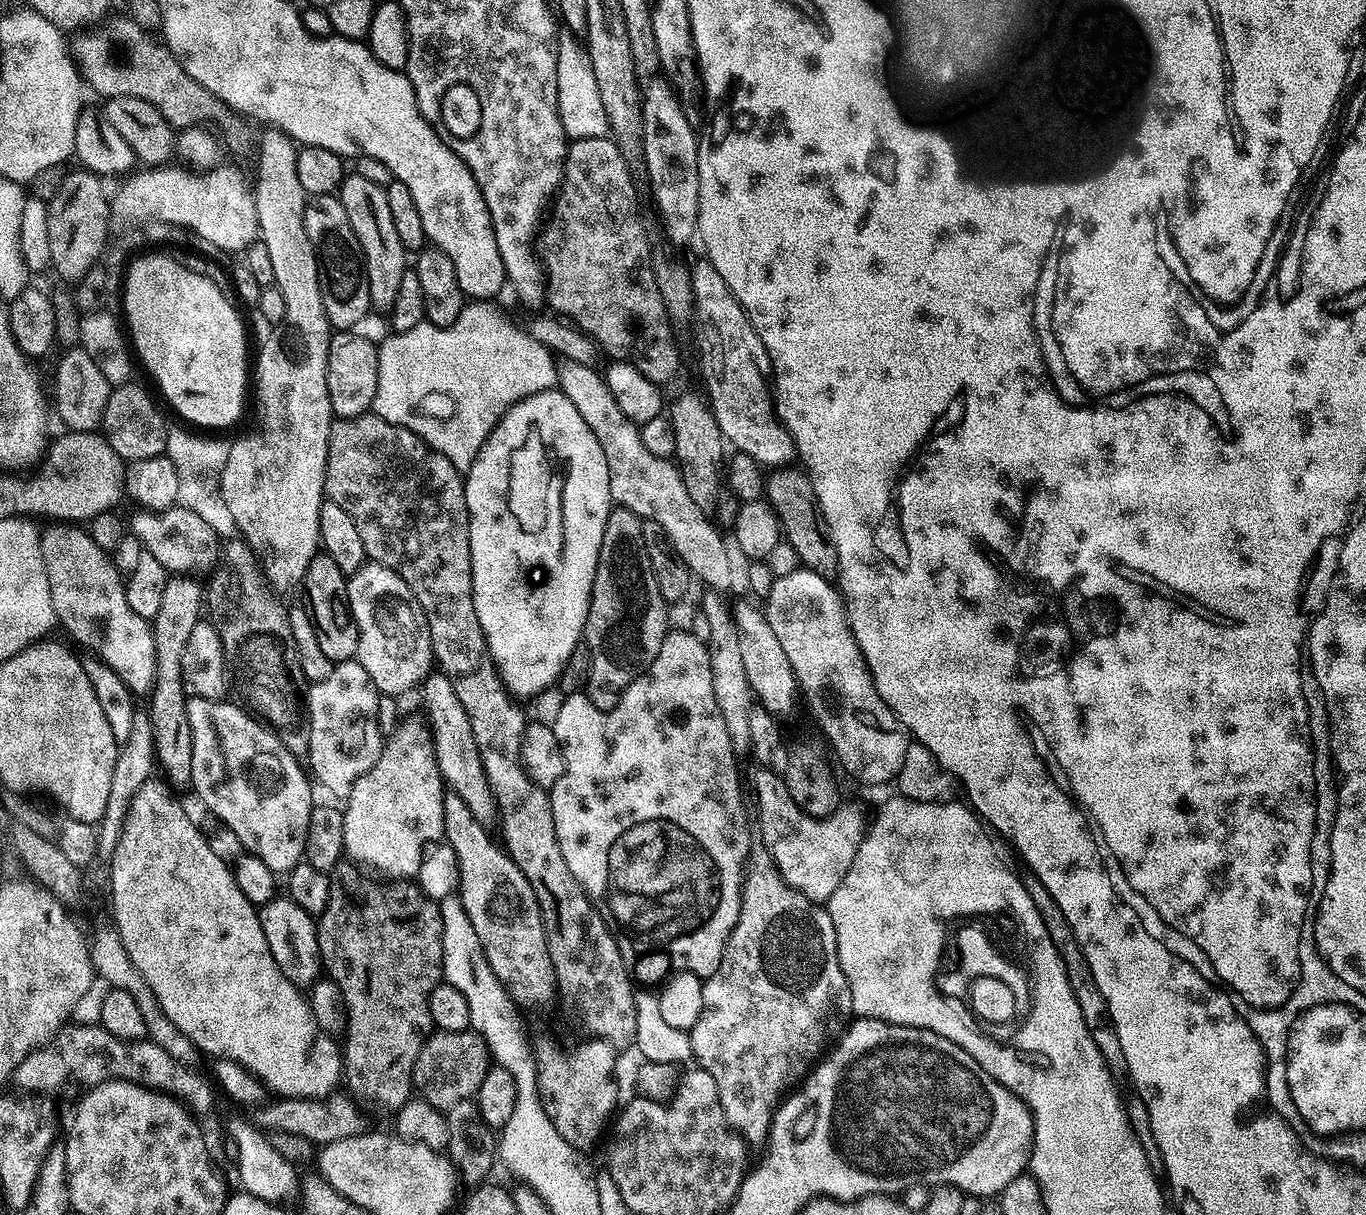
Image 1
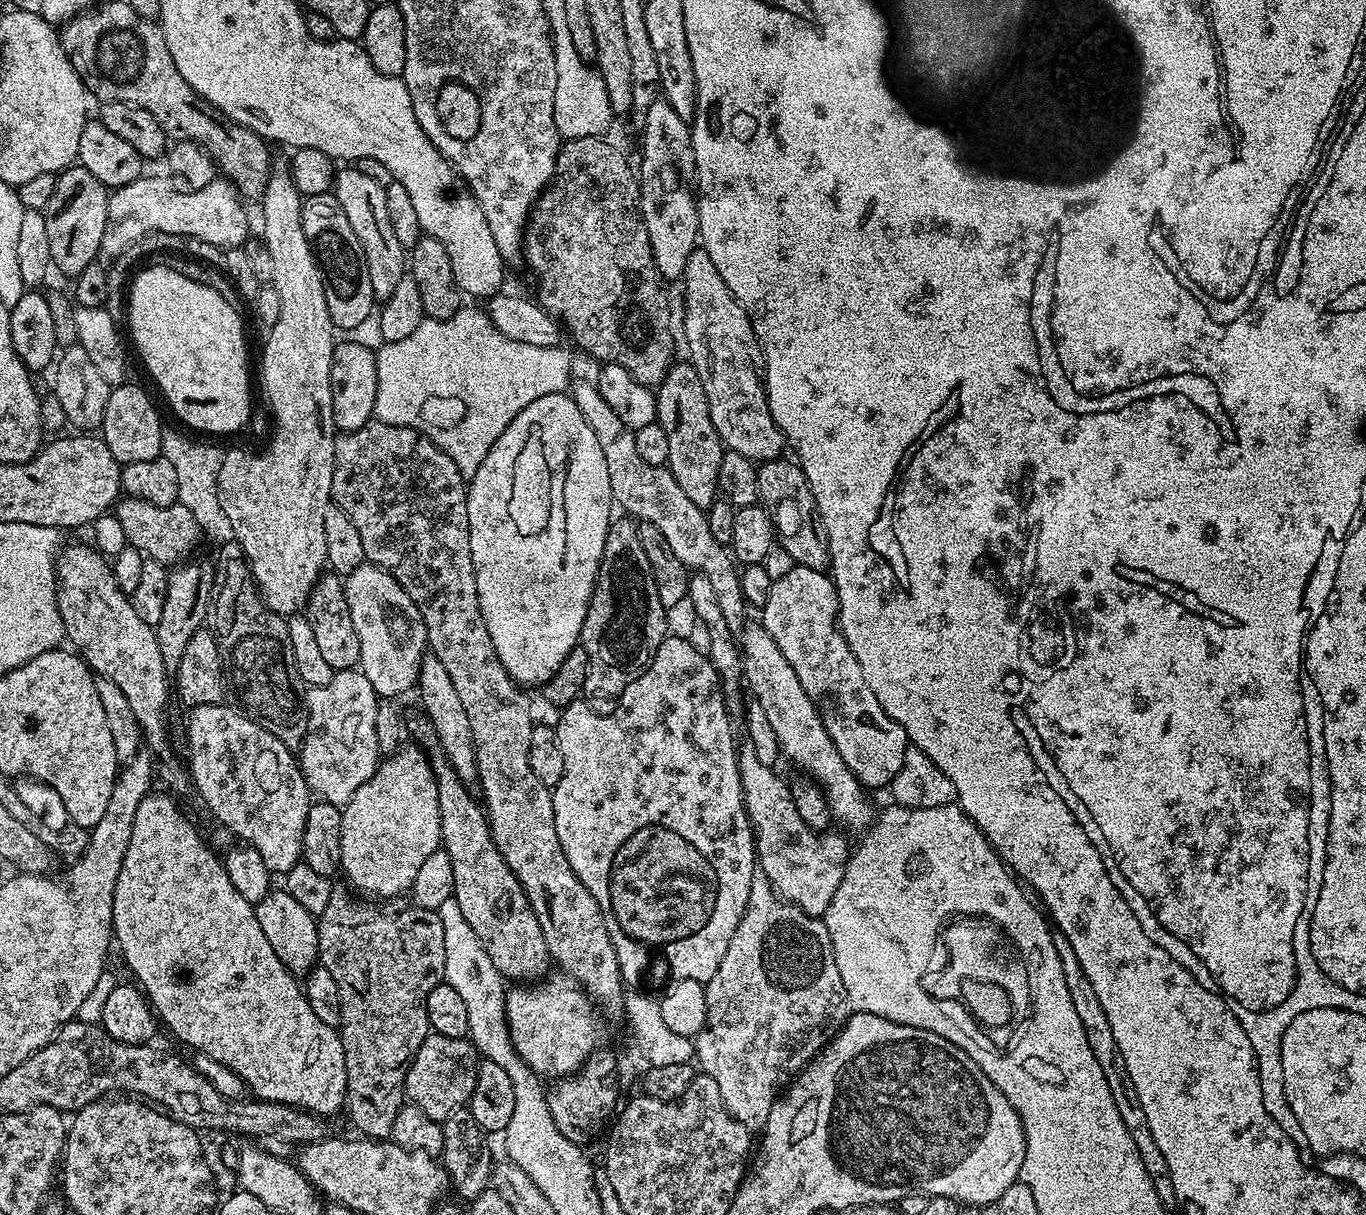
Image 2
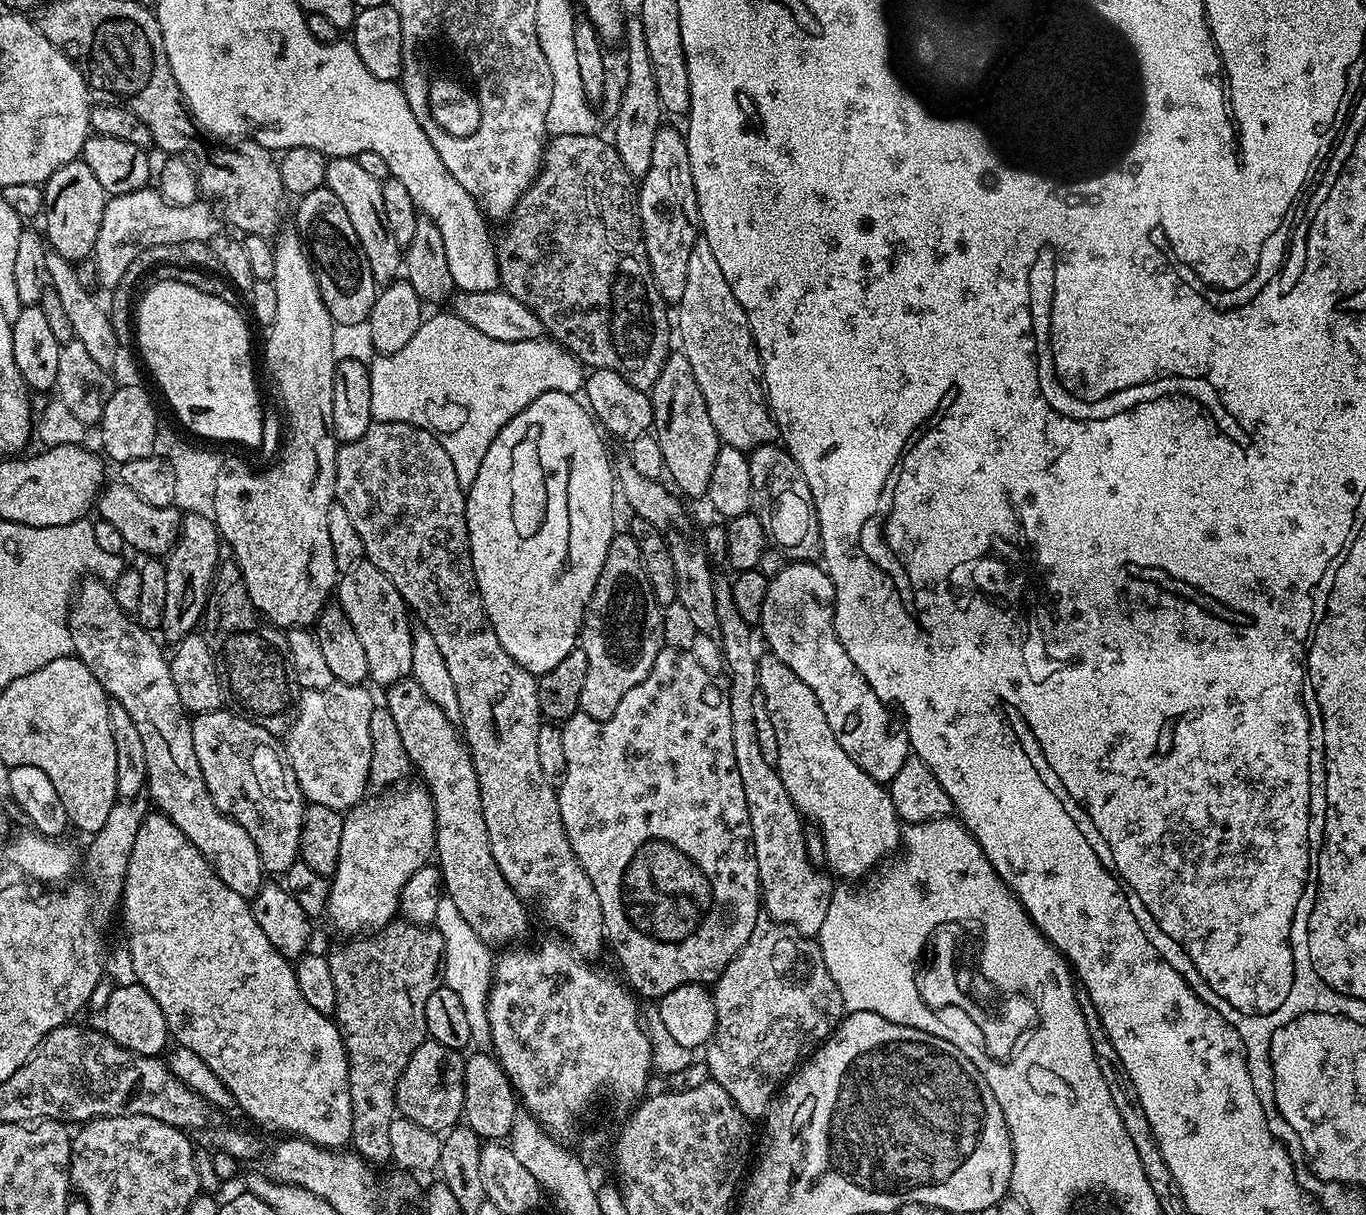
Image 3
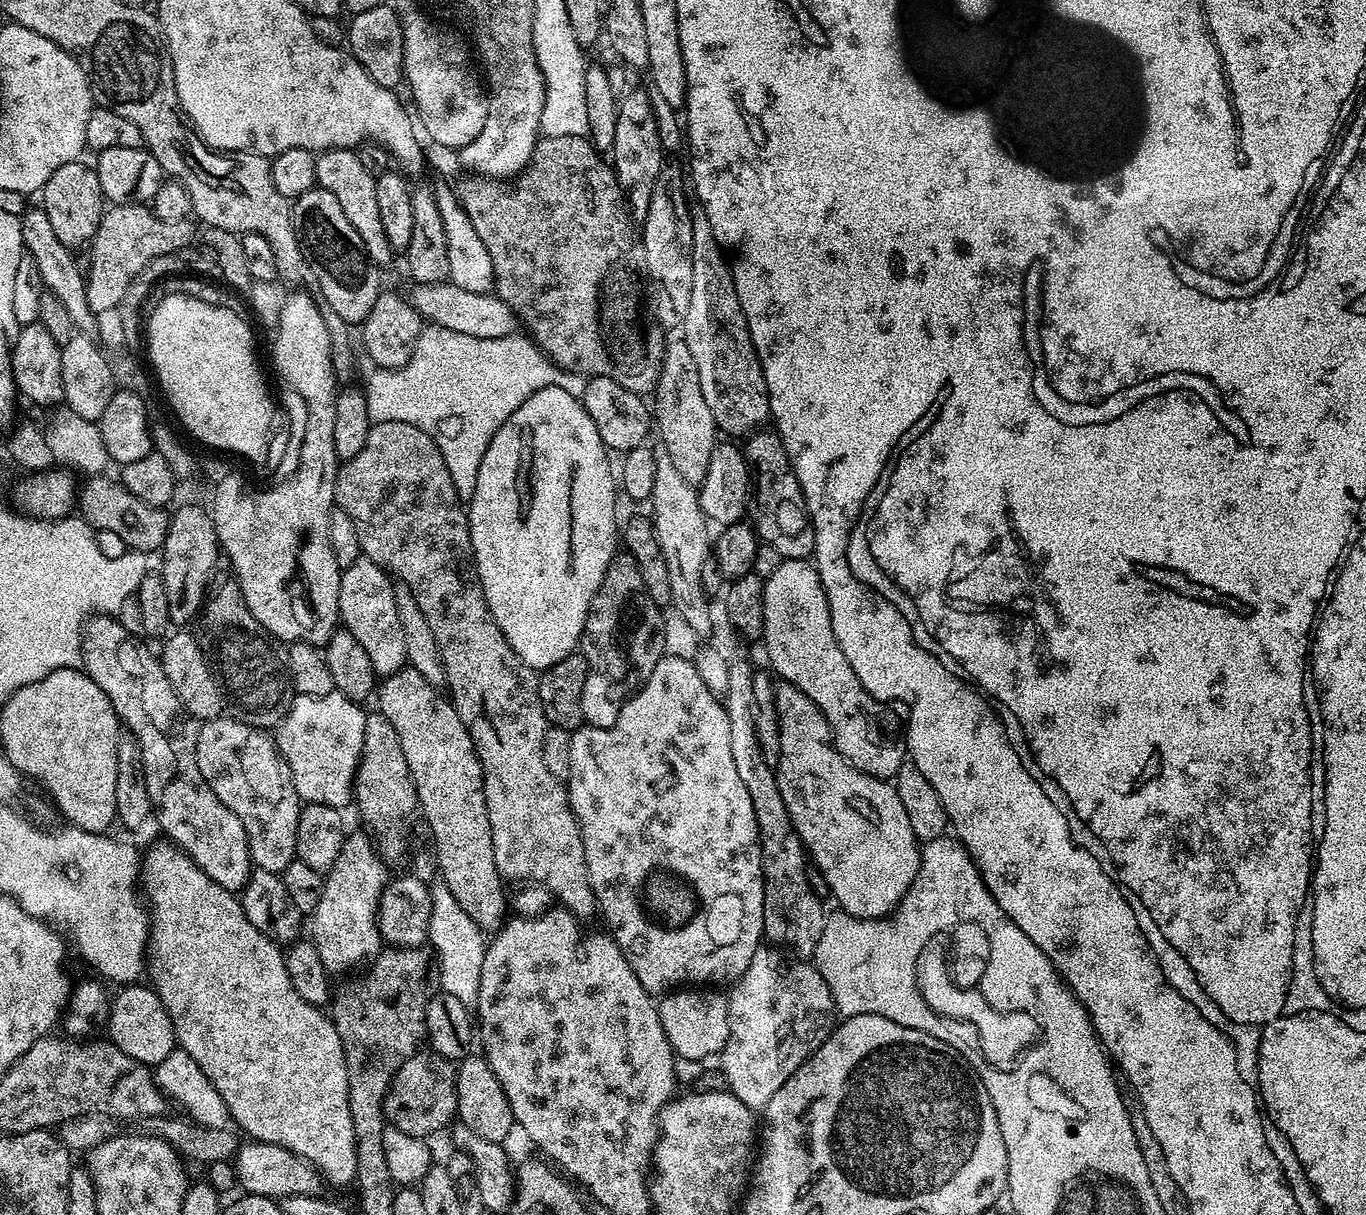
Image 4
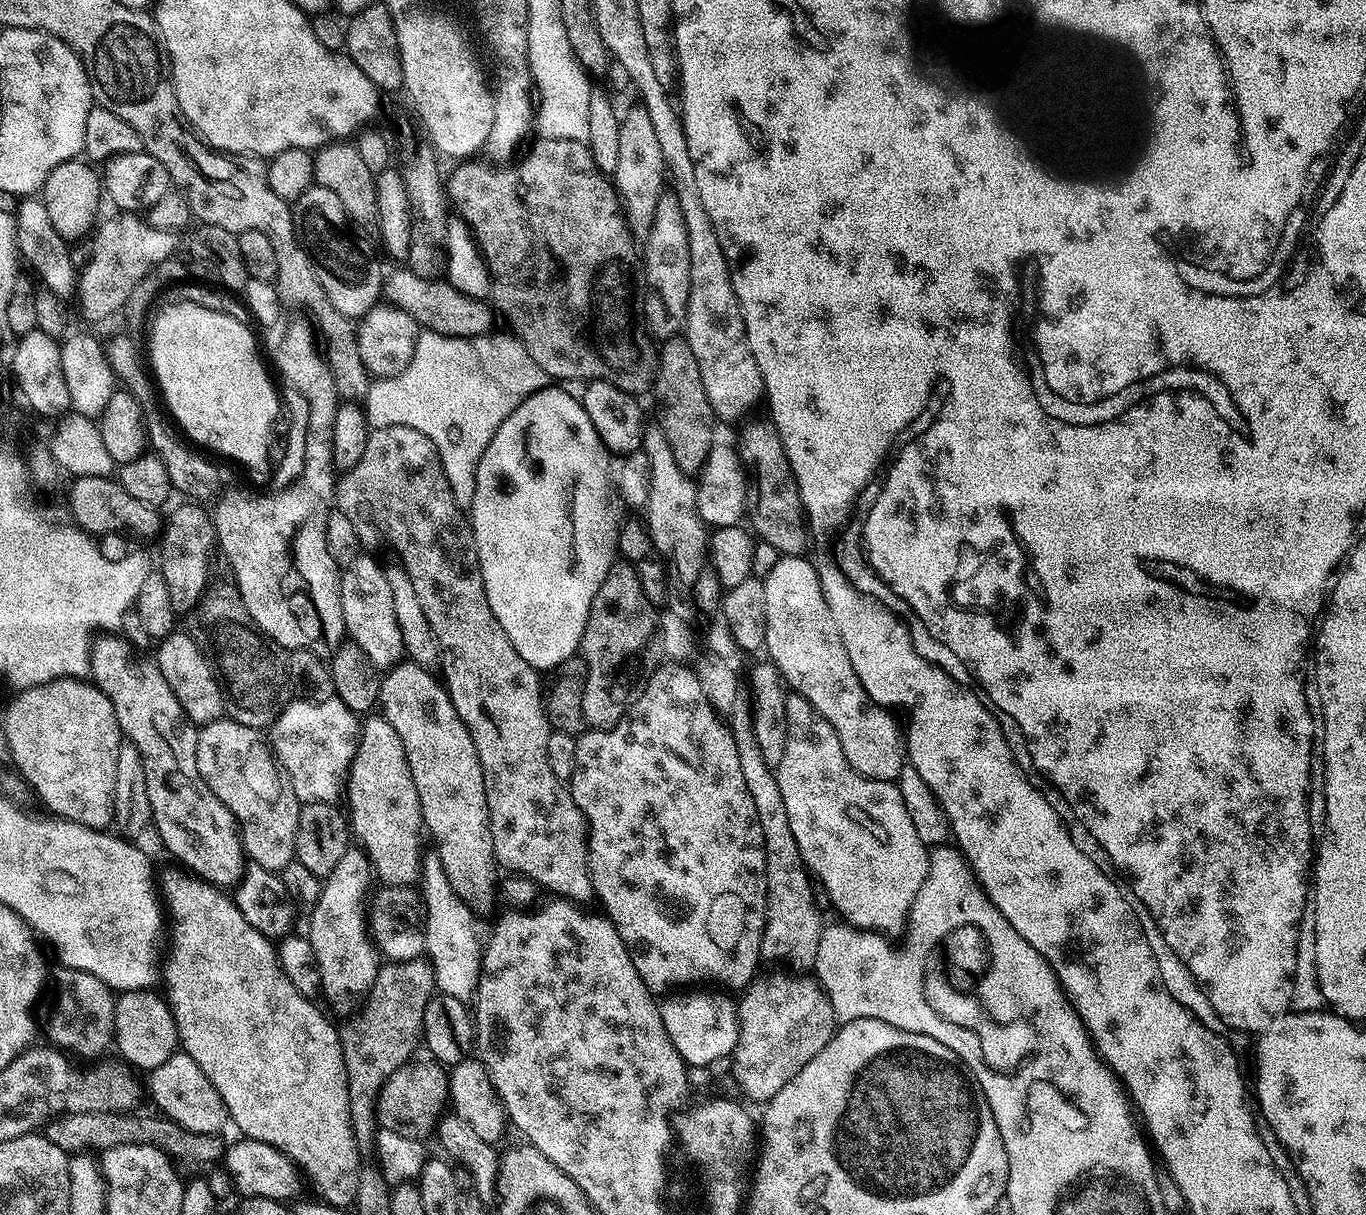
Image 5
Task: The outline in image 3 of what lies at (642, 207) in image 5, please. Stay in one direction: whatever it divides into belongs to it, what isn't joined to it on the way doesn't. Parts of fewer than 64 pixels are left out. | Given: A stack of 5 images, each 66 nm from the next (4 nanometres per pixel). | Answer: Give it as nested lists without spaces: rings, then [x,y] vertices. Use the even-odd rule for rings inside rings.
[[[638,18],[627,21],[623,48],[628,55],[628,77],[624,80],[624,93],[621,94],[620,105],[616,108],[616,129],[610,135],[610,140],[616,145],[616,153],[618,158],[622,158],[622,166],[626,166],[632,177],[641,178],[650,168],[655,134],[662,126],[662,109],[658,85],[654,82],[654,66],[650,66],[650,50],[646,50],[646,34]]]

